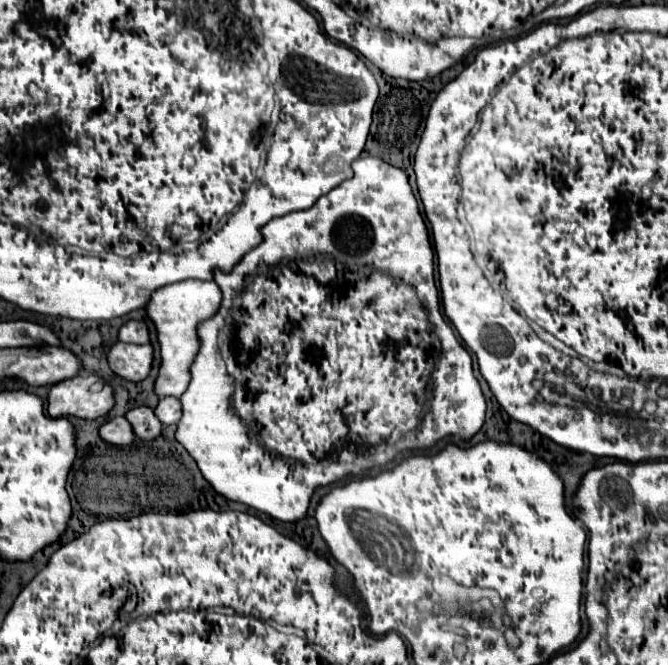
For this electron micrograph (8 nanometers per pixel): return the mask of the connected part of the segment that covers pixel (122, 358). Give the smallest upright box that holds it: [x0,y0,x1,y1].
[109,343,153,381]

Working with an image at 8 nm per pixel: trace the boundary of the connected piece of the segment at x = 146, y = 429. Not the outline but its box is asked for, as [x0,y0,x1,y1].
[125,405,163,441]

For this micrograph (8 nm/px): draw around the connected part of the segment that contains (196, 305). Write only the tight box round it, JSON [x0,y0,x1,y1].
[147,279,223,397]

